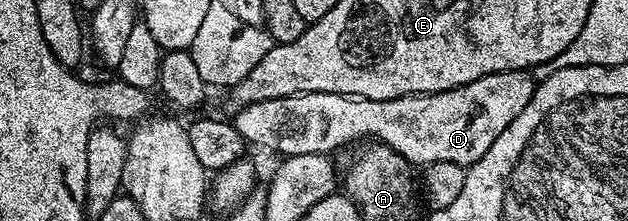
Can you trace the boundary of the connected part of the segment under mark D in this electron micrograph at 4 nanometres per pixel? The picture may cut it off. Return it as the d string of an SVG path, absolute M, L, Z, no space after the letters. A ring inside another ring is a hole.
M519 70L488 74L476 82L468 82L452 90L387 100L323 92L296 94L284 98L268 98L264 102L252 102L233 113L232 123L247 145L255 144L258 148L279 152L278 156L282 158L302 154L334 154L337 148L342 148L353 140L365 141L367 138L373 138L377 143L387 144L389 148L396 150L396 154L400 154L412 166L438 162L469 166L475 164L484 154L488 154L488 146L492 146L492 142L496 142L496 138L500 138L500 134L504 134L507 126L514 121L516 114L520 114L520 110L528 106L535 87L533 75L529 71Z

